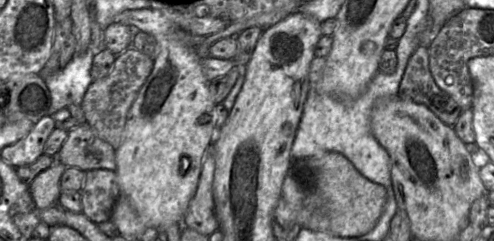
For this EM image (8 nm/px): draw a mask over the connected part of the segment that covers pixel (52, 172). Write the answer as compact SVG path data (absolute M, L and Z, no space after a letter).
M55 156L53 164L39 173L30 184L31 195L38 210L58 204L60 180L66 168Z

